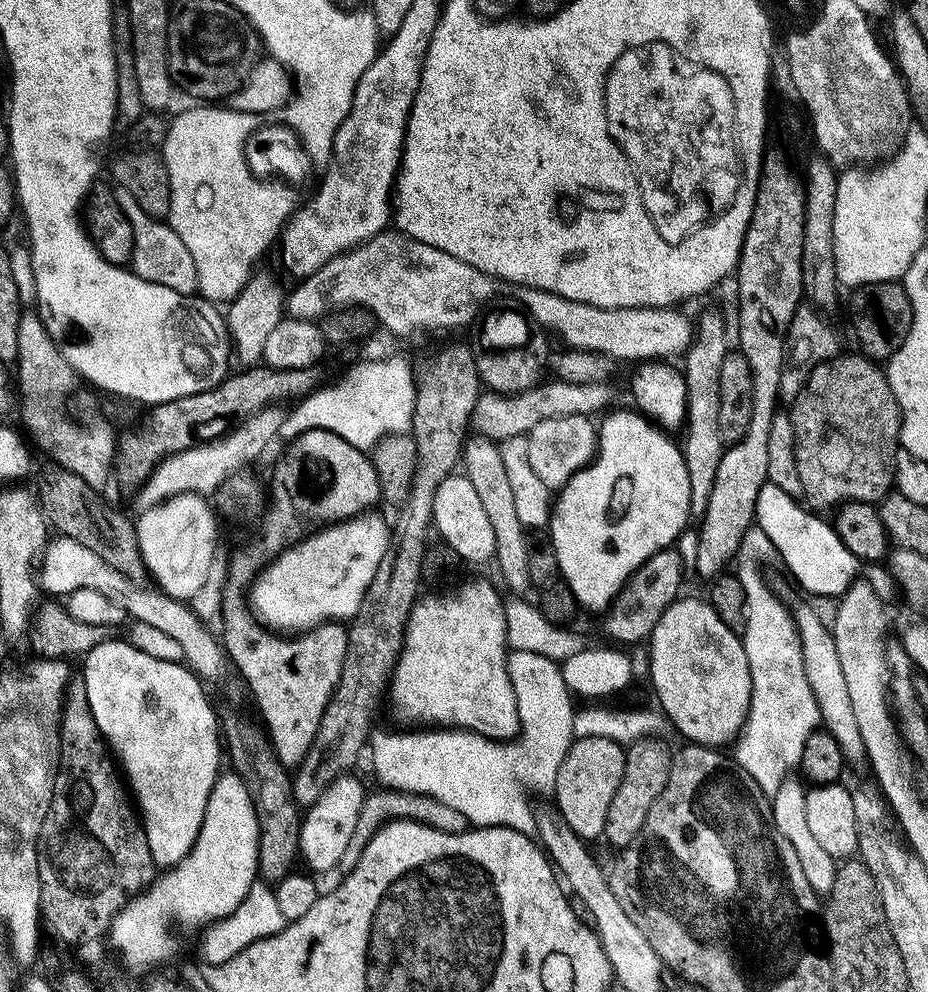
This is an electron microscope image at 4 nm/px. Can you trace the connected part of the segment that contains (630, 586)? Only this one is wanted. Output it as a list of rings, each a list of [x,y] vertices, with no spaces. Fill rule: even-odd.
[[[671,547],[654,554],[639,568],[633,579],[626,581],[619,594],[612,599],[602,619],[604,632],[612,639],[609,641],[613,645],[628,646],[624,644],[647,641],[654,626],[658,626],[658,618],[662,618],[669,604],[681,595],[680,587],[684,584],[684,560],[676,551],[675,547]]]

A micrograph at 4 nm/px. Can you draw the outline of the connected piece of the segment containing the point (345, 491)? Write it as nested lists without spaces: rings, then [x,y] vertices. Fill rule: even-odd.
[[[312,429],[287,441],[285,448],[288,449],[281,454],[272,472],[273,500],[263,517],[264,544],[272,554],[279,553],[293,539],[296,512],[324,520],[320,522],[339,522],[361,515],[380,500],[380,487],[371,459],[338,434]]]

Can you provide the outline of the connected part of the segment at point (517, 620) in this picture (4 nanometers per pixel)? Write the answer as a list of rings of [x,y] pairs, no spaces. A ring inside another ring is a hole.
[[[512,596],[505,601],[504,617],[507,620],[507,642],[508,648],[508,673],[510,674],[510,686],[514,686],[514,698],[518,706],[518,714],[520,715],[520,734],[515,742],[497,742],[488,740],[484,736],[478,735],[477,732],[469,732],[459,728],[442,728],[439,726],[433,727],[431,730],[404,730],[408,732],[379,732],[373,731],[370,736],[370,752],[372,748],[372,764],[376,767],[376,772],[380,775],[380,784],[385,788],[390,788],[398,792],[417,792],[418,794],[426,794],[430,798],[436,798],[438,802],[443,802],[446,806],[454,806],[454,810],[458,810],[462,814],[466,814],[469,825],[478,828],[513,828],[519,832],[529,834],[535,833],[536,817],[534,815],[533,805],[528,805],[528,800],[524,797],[524,788],[520,784],[529,784],[532,788],[548,788],[551,789],[556,782],[556,772],[562,766],[564,756],[568,753],[568,748],[571,746],[574,739],[572,734],[572,718],[574,715],[574,697],[569,692],[564,675],[560,669],[560,664],[566,658],[573,657],[574,654],[580,653],[588,646],[588,640],[572,631],[574,629],[550,623],[549,620],[540,612],[537,605],[532,605],[524,601],[523,597]]]

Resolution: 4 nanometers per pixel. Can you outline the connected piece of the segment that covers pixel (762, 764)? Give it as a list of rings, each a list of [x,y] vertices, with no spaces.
[[[758,527],[749,528],[740,547],[740,569],[734,572],[742,582],[742,590],[746,590],[748,621],[742,639],[746,662],[750,662],[752,683],[750,710],[740,735],[734,741],[734,759],[767,794],[774,794],[784,780],[793,775],[802,758],[806,738],[810,738],[810,734],[822,724],[818,702],[807,682],[799,630],[793,613],[776,597],[775,590],[760,573],[760,560],[772,556],[773,552],[766,534]]]

